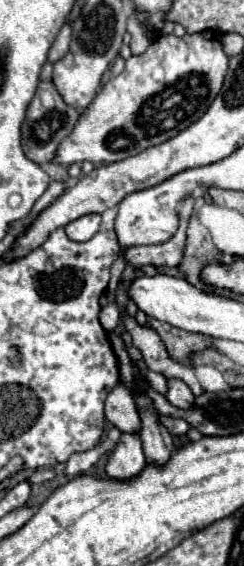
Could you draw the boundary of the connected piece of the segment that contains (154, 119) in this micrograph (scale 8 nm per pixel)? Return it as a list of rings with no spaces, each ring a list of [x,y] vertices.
[[[188,33],[182,39],[174,35],[162,35],[146,49],[146,53],[130,57],[126,61],[124,71],[100,89],[96,99],[90,103],[88,111],[80,115],[74,131],[70,133],[70,141],[66,137],[62,141],[62,147],[58,147],[58,155],[54,157],[54,161],[60,165],[72,165],[82,161],[114,163],[176,137],[180,131],[188,129],[206,113],[206,109],[222,89],[226,71],[228,55],[218,39],[204,39],[202,35]]]

